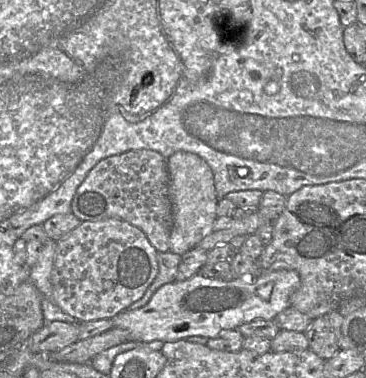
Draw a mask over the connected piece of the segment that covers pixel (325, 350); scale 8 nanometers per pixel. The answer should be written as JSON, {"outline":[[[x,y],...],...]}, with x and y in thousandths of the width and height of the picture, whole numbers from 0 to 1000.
{"outline":[[[907,823],[855,844],[831,878],[842,923],[888,955],[902,952],[929,923],[932,862],[940,839]]]}

